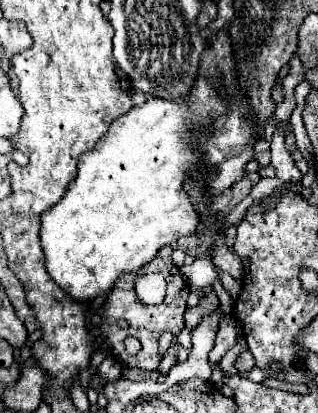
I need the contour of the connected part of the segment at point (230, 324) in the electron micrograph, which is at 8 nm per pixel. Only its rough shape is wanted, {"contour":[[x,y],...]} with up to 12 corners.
{"contour":[[234,316],[222,318],[210,364],[220,358],[238,340],[238,322]]}

